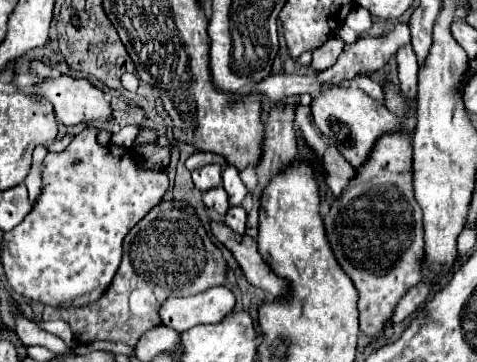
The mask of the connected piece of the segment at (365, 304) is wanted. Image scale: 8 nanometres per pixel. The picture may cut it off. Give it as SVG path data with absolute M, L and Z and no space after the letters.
M385 85L385 107L389 111L395 111L405 129L409 129L409 137L383 137L377 141L377 149L373 149L369 161L357 169L357 177L345 187L345 193L333 201L329 215L323 219L327 229L327 239L331 243L331 249L343 267L343 271L351 277L355 289L359 291L359 323L361 331L369 337L375 337L385 321L389 319L389 313L393 313L393 305L401 299L401 293L405 289L417 285L419 281L419 259L423 257L423 223L421 223L421 207L417 205L413 197L413 169L411 169L411 153L409 145L413 139L413 117L405 117L405 99L401 91L397 91L393 85Z

